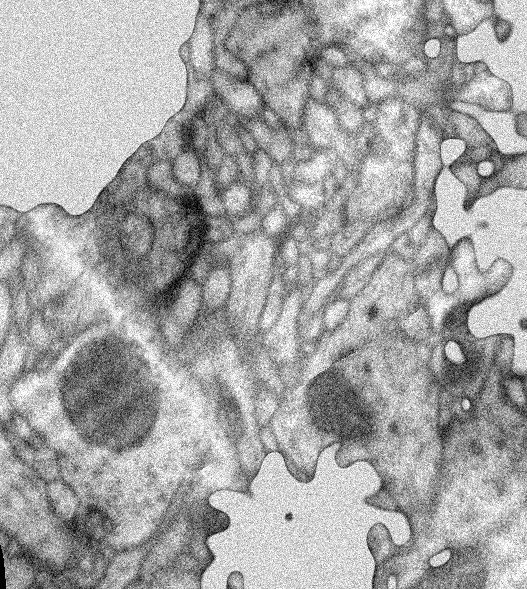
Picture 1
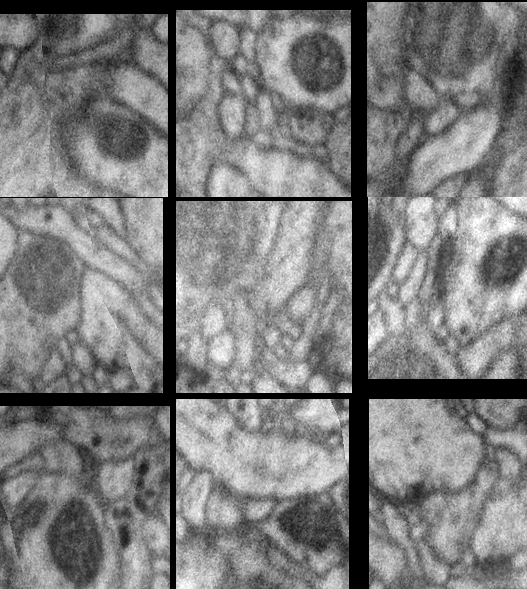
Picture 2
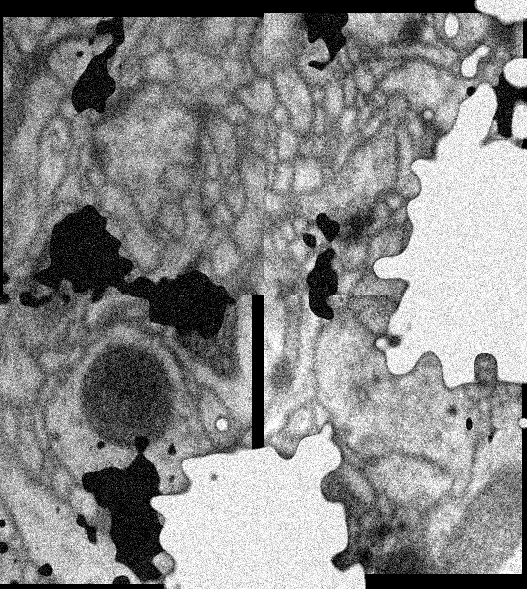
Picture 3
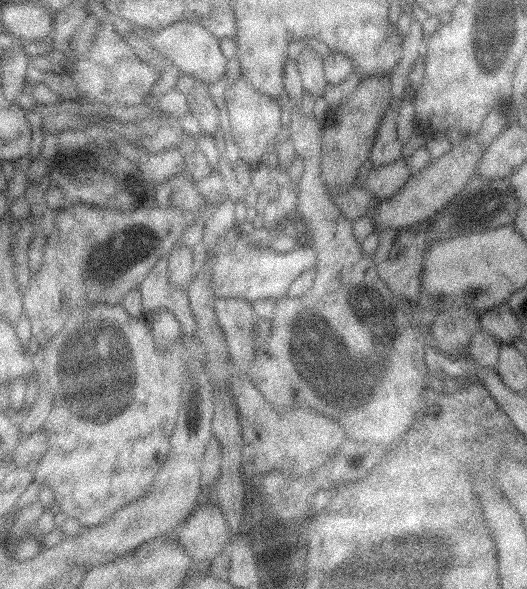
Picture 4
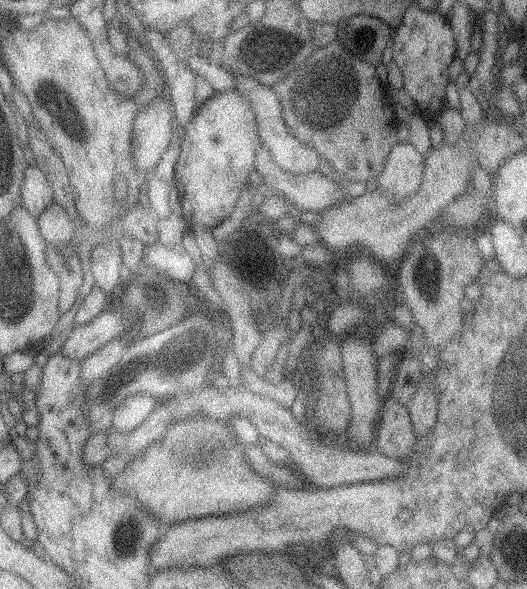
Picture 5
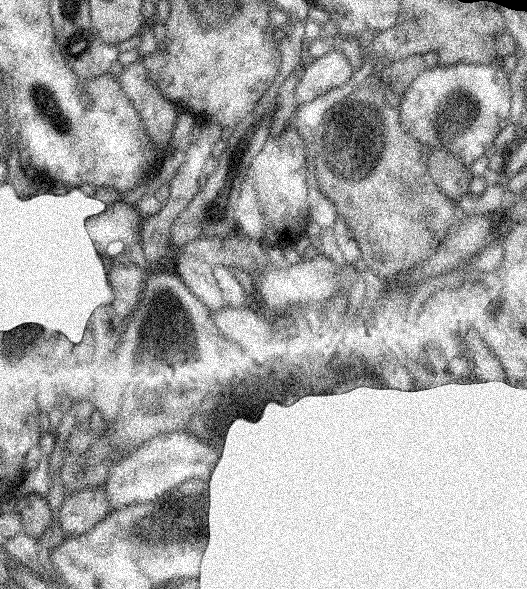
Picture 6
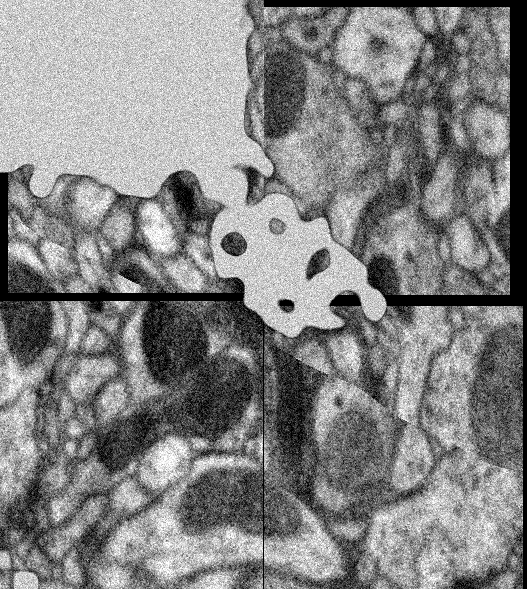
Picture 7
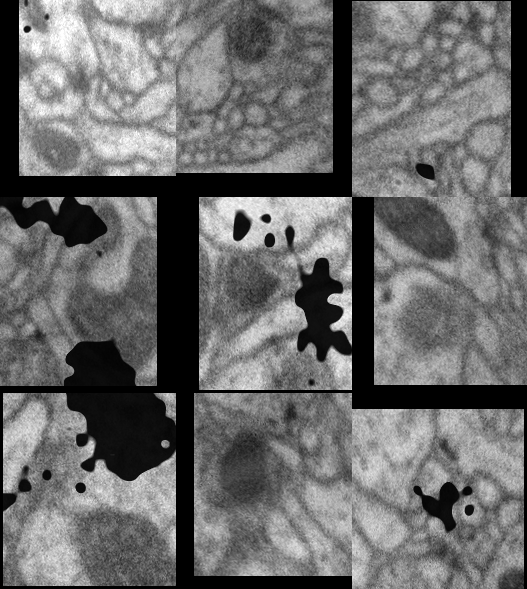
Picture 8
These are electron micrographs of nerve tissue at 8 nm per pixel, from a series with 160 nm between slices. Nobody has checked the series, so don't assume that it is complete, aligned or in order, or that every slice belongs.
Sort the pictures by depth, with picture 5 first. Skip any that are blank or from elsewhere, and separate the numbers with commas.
5, 7, 6, 2, 8, 4, 1, 3

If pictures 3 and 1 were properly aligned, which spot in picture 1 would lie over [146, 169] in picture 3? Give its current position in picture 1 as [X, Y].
[141, 160]

